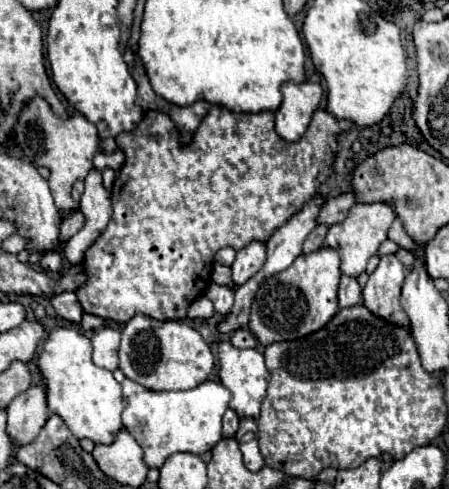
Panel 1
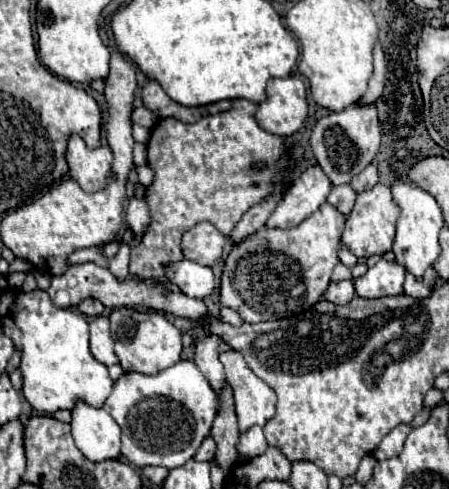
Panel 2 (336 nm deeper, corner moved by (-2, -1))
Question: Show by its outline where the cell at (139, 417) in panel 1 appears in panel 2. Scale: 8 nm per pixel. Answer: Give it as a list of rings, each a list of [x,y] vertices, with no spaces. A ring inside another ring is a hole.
[[[188,360],[174,364],[174,368],[158,376],[124,372],[104,402],[104,410],[122,428],[122,456],[138,468],[164,466],[168,470],[194,458],[202,440],[210,434],[218,406],[214,388],[196,364]]]

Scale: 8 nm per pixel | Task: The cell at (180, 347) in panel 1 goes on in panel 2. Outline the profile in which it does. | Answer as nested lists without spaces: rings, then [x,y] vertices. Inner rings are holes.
[[[120,308],[110,314],[112,338],[116,338],[116,356],[124,372],[140,372],[154,376],[182,360],[182,334],[158,312],[138,312],[132,308]]]

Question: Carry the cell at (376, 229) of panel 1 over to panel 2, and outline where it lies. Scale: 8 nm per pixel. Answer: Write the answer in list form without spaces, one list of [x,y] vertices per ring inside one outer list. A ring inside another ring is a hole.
[[[376,184],[374,188],[360,192],[354,204],[354,210],[350,212],[346,220],[346,228],[342,234],[342,244],[358,258],[368,258],[372,254],[386,254],[392,248],[394,240],[394,228],[396,220],[400,216],[400,206],[394,202],[392,192],[384,184]]]

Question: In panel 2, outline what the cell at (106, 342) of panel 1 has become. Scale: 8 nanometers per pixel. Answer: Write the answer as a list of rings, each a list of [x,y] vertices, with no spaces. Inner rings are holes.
[[[106,316],[90,318],[90,352],[104,366],[118,364],[114,354],[114,340],[110,336],[110,320]]]

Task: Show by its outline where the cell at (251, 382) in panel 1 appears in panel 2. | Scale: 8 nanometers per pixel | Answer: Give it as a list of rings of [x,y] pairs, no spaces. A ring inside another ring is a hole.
[[[222,352],[220,362],[224,364],[226,382],[234,390],[240,432],[246,432],[254,424],[264,426],[276,414],[274,390],[250,370],[240,352]]]

